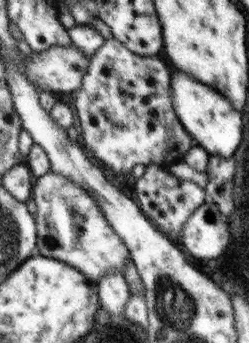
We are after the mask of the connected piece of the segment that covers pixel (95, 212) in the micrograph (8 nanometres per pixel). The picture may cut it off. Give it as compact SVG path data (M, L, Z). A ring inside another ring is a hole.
M50 171L47 175L34 180L32 197L37 207L36 216L34 216L37 225L37 253L66 263L78 273L82 273L86 281L93 284L97 284L110 271L118 271L122 273L122 277L125 277L127 266L133 261L130 259L130 252L106 221L97 201L81 185L76 185L63 175Z

